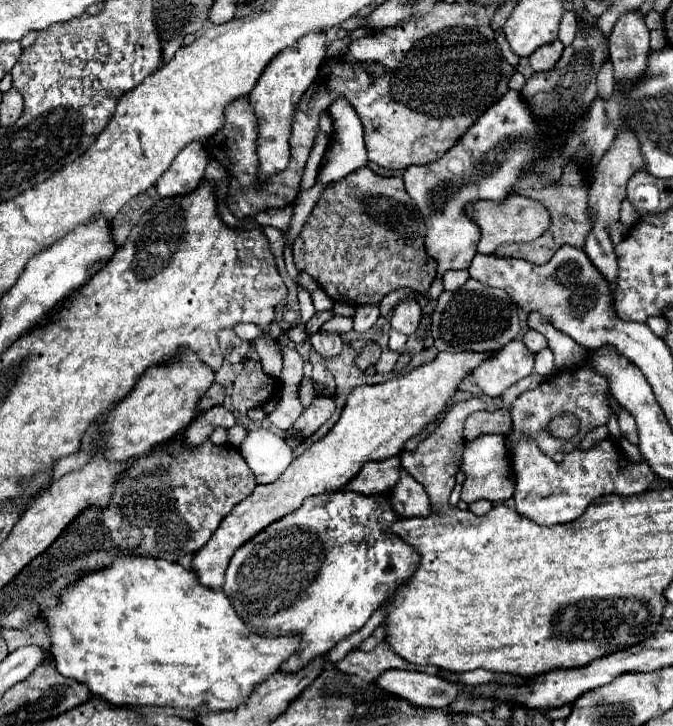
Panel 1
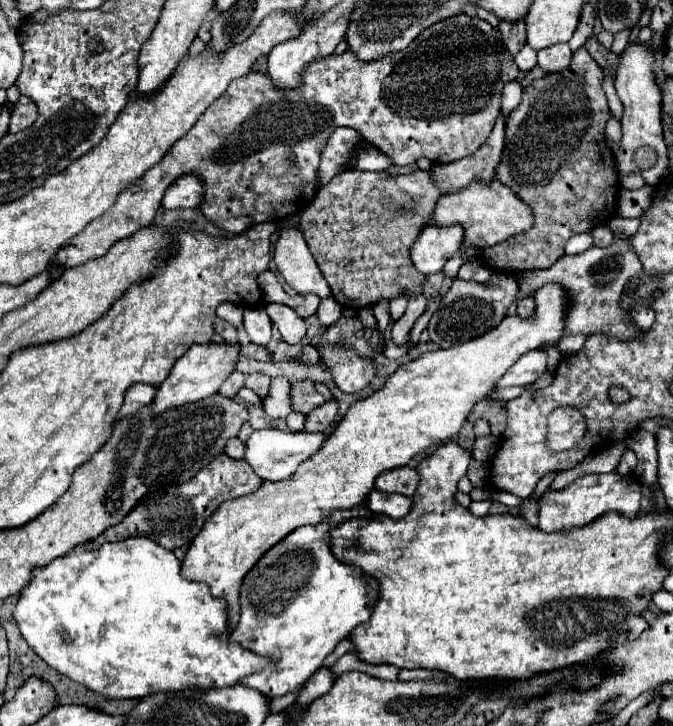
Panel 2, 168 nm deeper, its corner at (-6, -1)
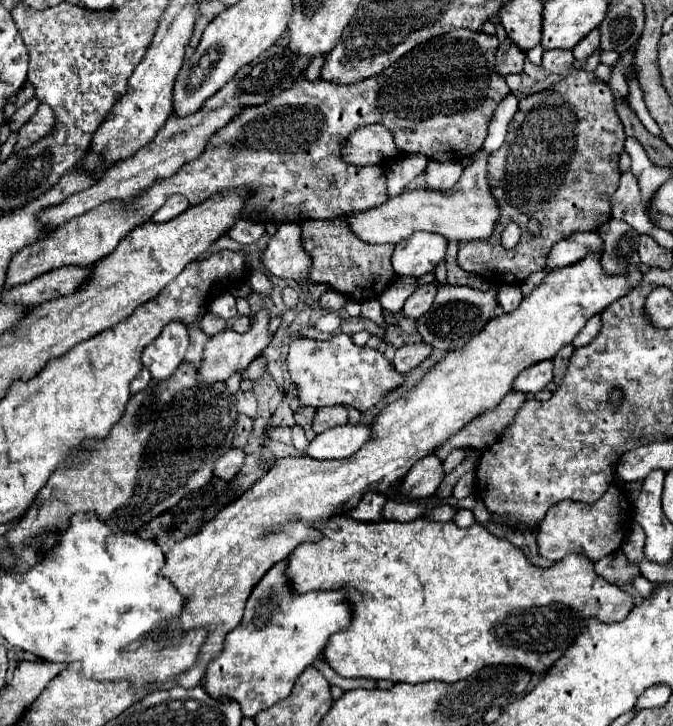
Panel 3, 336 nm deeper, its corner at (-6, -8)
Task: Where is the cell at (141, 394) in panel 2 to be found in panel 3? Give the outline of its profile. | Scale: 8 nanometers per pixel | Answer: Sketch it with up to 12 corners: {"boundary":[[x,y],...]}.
{"boundary":[[143,367],[131,381],[131,393],[145,389],[151,373]]}

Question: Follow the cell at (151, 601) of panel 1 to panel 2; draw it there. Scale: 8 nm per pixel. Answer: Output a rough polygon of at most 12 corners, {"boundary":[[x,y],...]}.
{"boundary":[[143,536],[33,572],[27,644],[113,700],[261,672]]}

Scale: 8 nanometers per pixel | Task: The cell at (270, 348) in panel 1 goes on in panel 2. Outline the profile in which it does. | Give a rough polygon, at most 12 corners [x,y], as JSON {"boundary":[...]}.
{"boundary":[[245,310],[243,326],[253,344],[267,346],[271,320],[265,310]]}

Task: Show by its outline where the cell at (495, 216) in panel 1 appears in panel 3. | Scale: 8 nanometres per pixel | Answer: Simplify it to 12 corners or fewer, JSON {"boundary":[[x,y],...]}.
{"boundary":[[481,149],[449,191],[415,189],[347,213],[365,243],[413,231],[487,239],[499,209]]}

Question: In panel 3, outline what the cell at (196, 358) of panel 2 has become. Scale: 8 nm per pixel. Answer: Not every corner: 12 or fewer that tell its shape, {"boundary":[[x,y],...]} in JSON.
{"boundary":[[269,311],[245,333],[225,329],[205,345],[199,381],[227,381],[273,341]]}

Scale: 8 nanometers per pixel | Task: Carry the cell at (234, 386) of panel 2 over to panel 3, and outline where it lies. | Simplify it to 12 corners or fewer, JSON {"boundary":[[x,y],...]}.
{"boundary":[[257,357],[243,371],[243,379],[259,379],[267,373],[265,357]]}

